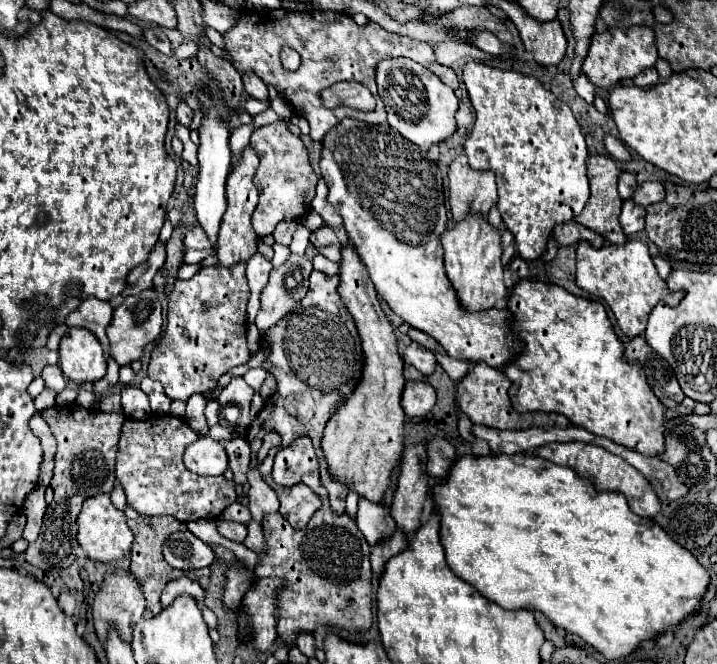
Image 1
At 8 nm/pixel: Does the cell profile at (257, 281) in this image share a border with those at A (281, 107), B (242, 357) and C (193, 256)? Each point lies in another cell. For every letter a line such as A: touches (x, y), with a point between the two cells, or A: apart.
A: apart
B: touches (250, 293)
C: apart

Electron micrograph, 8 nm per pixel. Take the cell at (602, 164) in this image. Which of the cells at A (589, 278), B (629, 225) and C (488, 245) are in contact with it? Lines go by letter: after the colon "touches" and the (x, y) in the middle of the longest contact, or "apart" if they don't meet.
A: touches (617, 244)
B: touches (620, 222)
C: apart

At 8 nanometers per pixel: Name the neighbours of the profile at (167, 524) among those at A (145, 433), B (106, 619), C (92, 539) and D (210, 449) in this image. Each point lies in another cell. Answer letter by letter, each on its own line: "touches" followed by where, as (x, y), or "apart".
A: touches (169, 515)
B: touches (141, 589)
C: touches (132, 534)
D: apart

